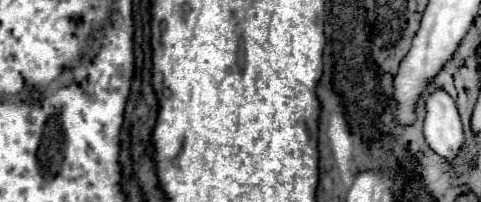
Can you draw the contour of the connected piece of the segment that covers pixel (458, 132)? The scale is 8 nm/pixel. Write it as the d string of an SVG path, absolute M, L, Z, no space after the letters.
M434 91L426 99L424 137L432 151L446 161L454 161L464 145L464 129L458 109L446 91Z

